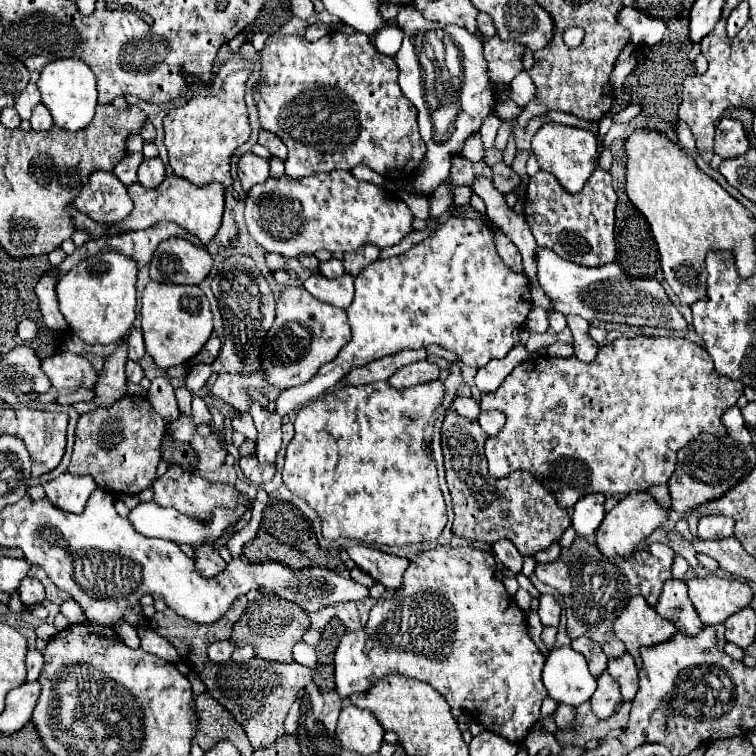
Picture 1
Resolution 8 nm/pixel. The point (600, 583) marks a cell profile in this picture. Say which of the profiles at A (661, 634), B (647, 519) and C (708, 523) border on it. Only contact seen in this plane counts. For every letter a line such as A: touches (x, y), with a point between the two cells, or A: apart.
A: touches (621, 610)
B: touches (614, 557)
C: apart

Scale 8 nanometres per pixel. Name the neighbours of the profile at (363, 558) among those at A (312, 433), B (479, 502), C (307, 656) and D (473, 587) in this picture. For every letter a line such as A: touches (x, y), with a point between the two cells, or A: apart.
A: touches (365, 543)
B: apart
C: apart
D: touches (402, 577)

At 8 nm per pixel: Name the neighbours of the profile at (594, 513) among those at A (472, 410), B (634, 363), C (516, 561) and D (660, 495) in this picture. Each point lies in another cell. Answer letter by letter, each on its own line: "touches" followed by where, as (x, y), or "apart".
A: apart
B: touches (589, 494)
C: apart
D: apart

